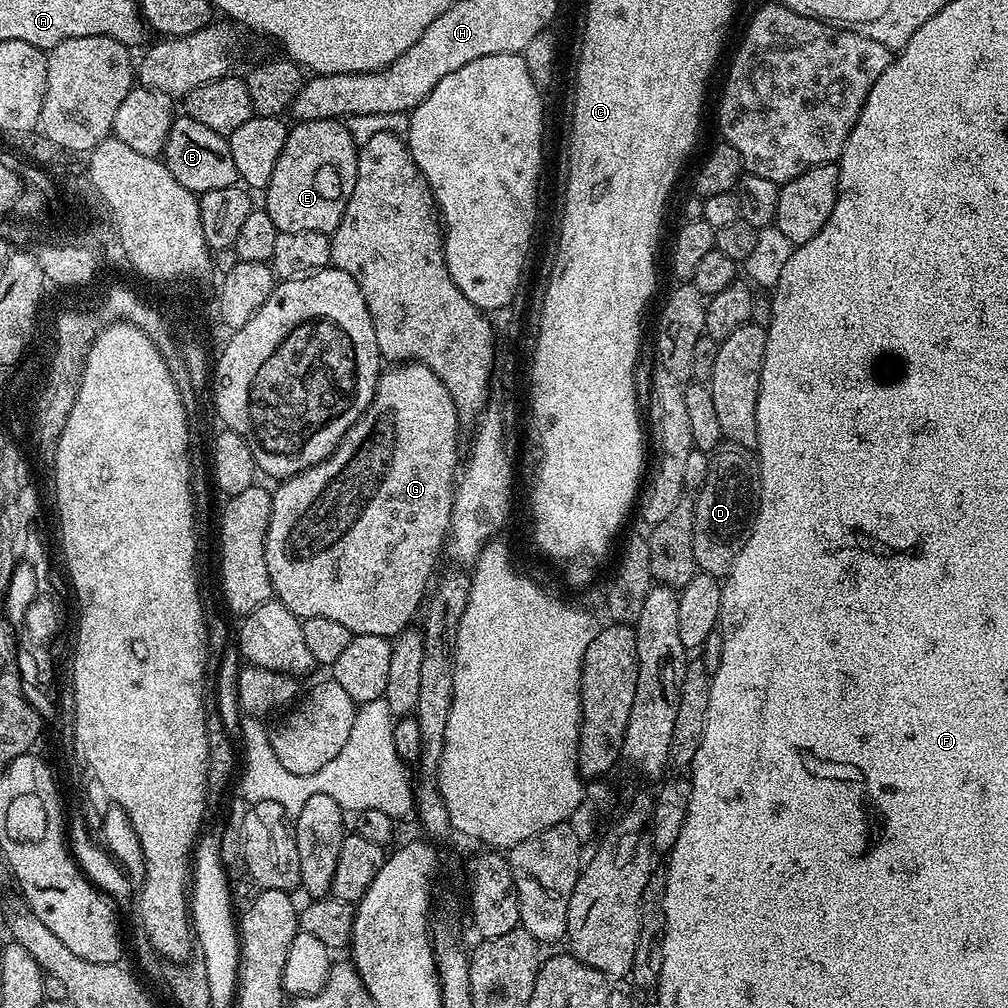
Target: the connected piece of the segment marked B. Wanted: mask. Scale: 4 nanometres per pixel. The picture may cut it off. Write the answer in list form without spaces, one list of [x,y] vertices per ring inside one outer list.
[[[186,114],[177,115],[173,119],[162,159],[170,174],[174,174],[174,178],[182,182],[186,190],[197,194],[235,188],[240,180],[238,166],[234,166],[234,157],[230,155],[227,135],[210,130],[210,126],[202,126],[202,122],[194,122],[194,118]]]

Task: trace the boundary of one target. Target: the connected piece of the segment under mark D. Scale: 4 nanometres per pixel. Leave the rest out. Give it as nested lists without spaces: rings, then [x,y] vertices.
[[[721,443],[708,461],[706,482],[695,493],[694,562],[697,569],[717,578],[727,577],[746,538],[750,538],[760,508],[760,461],[746,446]]]

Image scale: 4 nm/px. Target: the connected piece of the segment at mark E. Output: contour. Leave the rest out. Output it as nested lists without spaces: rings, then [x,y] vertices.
[[[339,119],[335,120],[301,120],[293,123],[288,129],[288,137],[282,146],[282,154],[278,154],[278,162],[274,162],[274,174],[270,174],[270,182],[266,191],[263,193],[264,202],[262,208],[268,212],[273,219],[274,226],[278,232],[297,232],[298,230],[318,230],[319,232],[333,233],[336,231],[338,222],[348,205],[348,199],[352,197],[354,182],[356,181],[356,157],[358,155],[357,141],[352,141],[352,136],[343,128]]]

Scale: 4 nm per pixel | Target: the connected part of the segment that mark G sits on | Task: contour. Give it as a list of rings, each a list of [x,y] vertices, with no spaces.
[[[400,362],[395,366],[388,366],[381,371],[376,381],[376,393],[372,404],[346,430],[346,434],[338,442],[338,446],[322,462],[302,470],[297,476],[290,476],[279,481],[280,484],[272,492],[270,506],[270,522],[266,530],[264,543],[264,557],[266,570],[270,574],[272,591],[275,599],[286,606],[301,621],[306,618],[331,618],[339,622],[358,636],[374,634],[375,636],[396,637],[399,632],[413,623],[416,611],[421,611],[429,591],[428,583],[432,580],[432,571],[436,568],[436,559],[442,556],[448,539],[450,514],[452,513],[452,498],[454,485],[458,480],[458,460],[456,464],[456,430],[462,426],[462,421],[456,415],[456,403],[450,398],[450,390],[442,386],[442,382],[424,364],[415,362]]]

